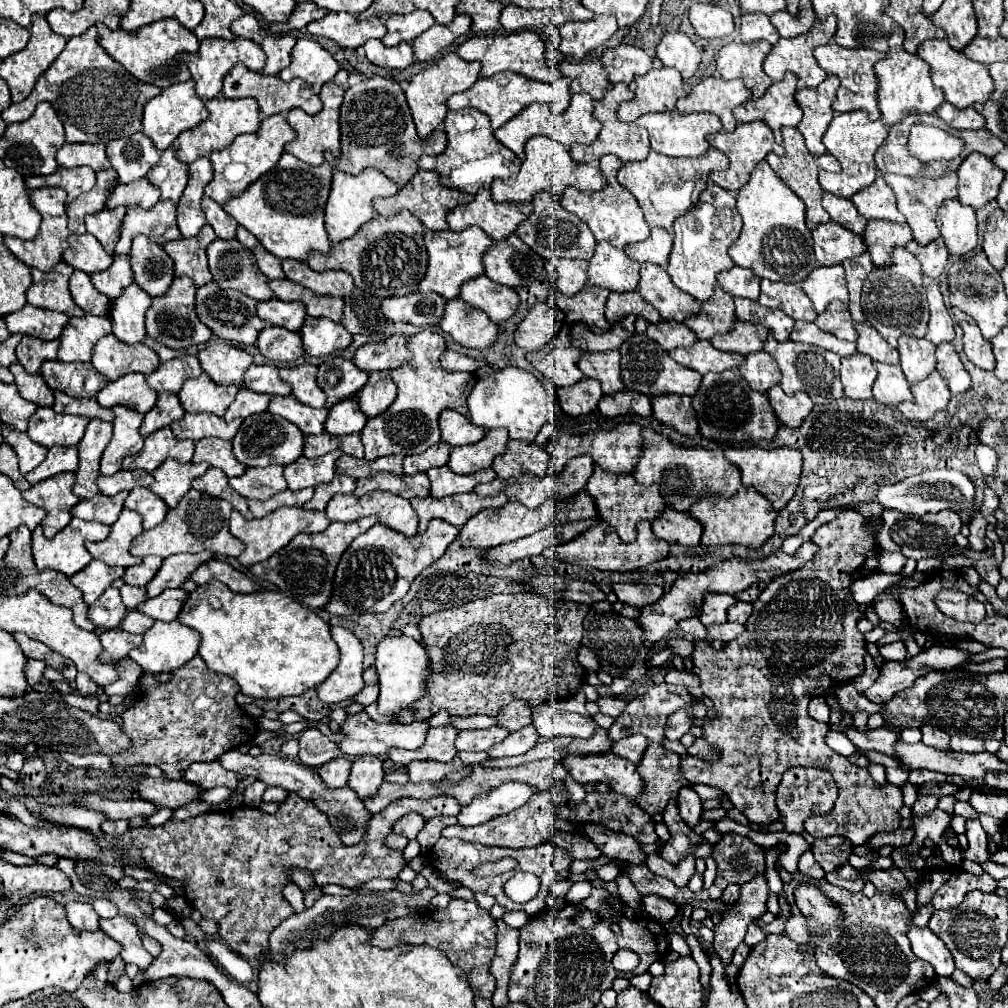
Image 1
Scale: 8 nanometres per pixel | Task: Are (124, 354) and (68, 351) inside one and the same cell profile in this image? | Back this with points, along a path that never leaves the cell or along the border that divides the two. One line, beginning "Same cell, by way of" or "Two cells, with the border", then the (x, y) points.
Two cells, with the border (91, 362), (94, 345), (96, 345), (96, 343), (100, 339), (102, 339), (102, 337), (109, 335), (111, 332)

